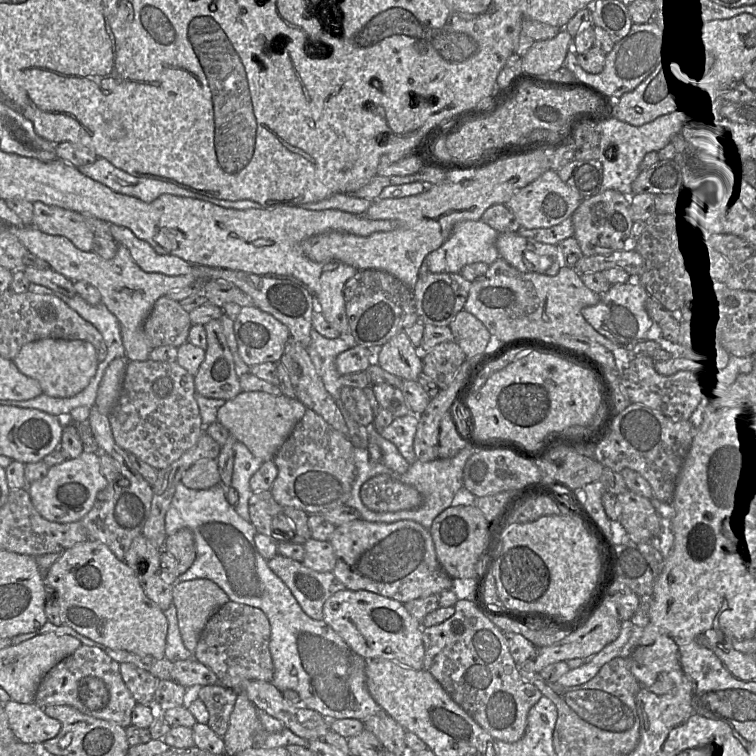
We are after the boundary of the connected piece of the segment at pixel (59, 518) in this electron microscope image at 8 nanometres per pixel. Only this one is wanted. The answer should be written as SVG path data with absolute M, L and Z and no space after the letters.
M85 451L76 459L49 467L45 477L26 488L37 512L46 520L66 524L80 521L89 513L97 501L97 495L107 485L102 474L101 458L98 451Z

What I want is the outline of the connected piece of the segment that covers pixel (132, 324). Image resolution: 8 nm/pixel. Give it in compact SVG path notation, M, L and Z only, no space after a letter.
M31 225L10 226L10 229L28 252L46 261L51 269L72 282L84 281L98 290L101 295L101 303L119 321L122 344L128 361L149 360L152 346L144 333L143 325L155 302L172 291L186 287L199 288L205 282L210 281L213 269L209 266L194 266L188 274L180 276L147 273L137 266L128 249L122 245L118 245L116 255L112 259L106 260L93 251L79 250L64 236L49 235Z

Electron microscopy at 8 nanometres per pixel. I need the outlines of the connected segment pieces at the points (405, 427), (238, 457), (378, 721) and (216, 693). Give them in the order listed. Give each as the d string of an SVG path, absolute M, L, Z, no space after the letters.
M410 412L405 416L395 418L389 426L376 430L382 437L392 442L405 460L412 464L417 459L413 447L417 425L418 415Z
M238 441L234 445L234 453L234 469L230 487L237 491L239 499L233 508L240 517L249 521L249 499L254 493L249 482L263 461L253 456L248 448Z
M381 712L364 720L364 728L371 731L385 749L396 755L408 755L406 730L388 714Z
M219 683L201 686L198 692L198 699L204 703L209 713L206 725L219 737L223 737L227 731L236 696L237 691Z

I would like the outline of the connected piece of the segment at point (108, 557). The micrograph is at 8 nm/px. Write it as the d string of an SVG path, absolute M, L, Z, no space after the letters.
M86 540L62 552L49 568L45 585L56 595L64 625L105 647L164 659L168 630L164 611L146 596L133 570L103 543Z

